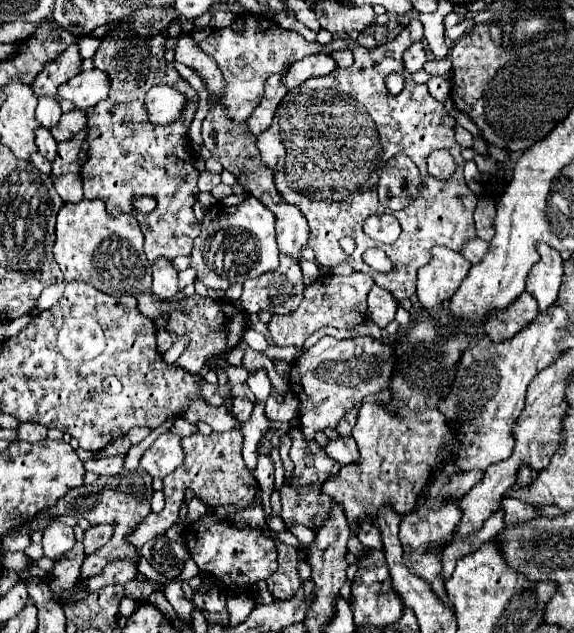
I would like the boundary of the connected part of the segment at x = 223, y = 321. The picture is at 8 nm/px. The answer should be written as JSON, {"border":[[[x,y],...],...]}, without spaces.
{"border":[[[141,294],[137,298],[137,306],[141,310],[141,314],[145,314],[147,318],[151,318],[153,322],[161,316],[167,314],[169,322],[165,326],[167,332],[173,332],[177,336],[185,336],[189,340],[187,348],[183,350],[183,354],[179,356],[179,360],[175,362],[177,366],[189,370],[189,372],[199,372],[209,360],[217,360],[219,356],[231,352],[233,348],[239,346],[239,342],[243,340],[243,334],[249,326],[249,318],[247,314],[237,308],[235,304],[231,304],[229,300],[213,300],[213,298],[203,298],[203,296],[189,296],[183,300],[165,300],[161,302],[159,298],[153,298],[153,294]]]}

